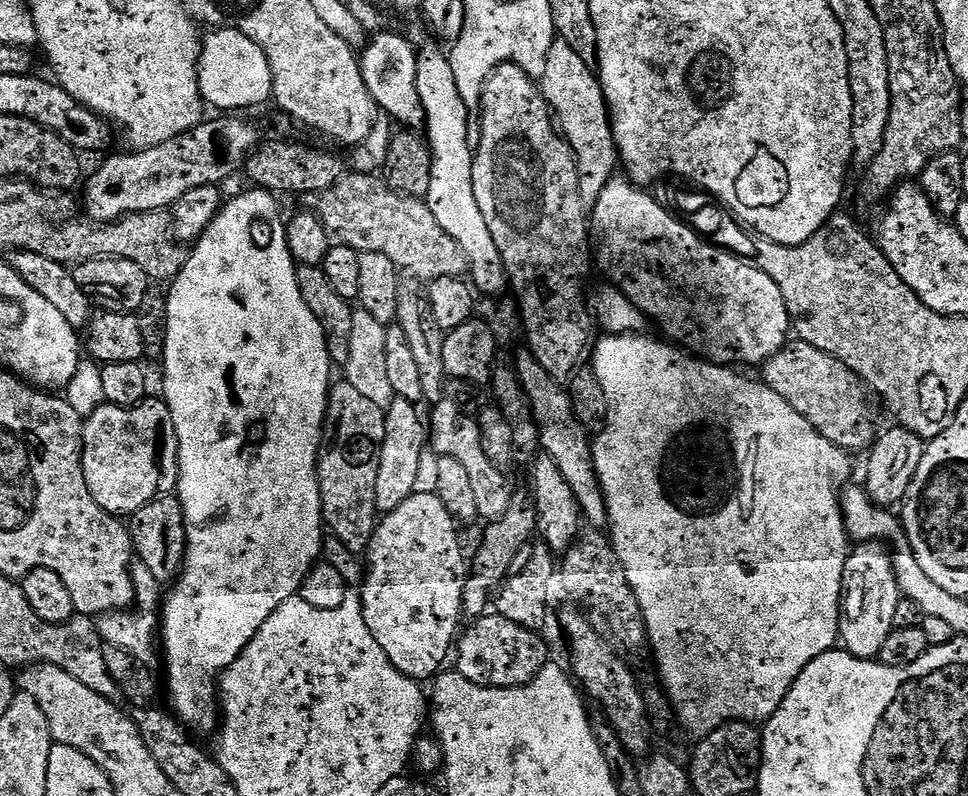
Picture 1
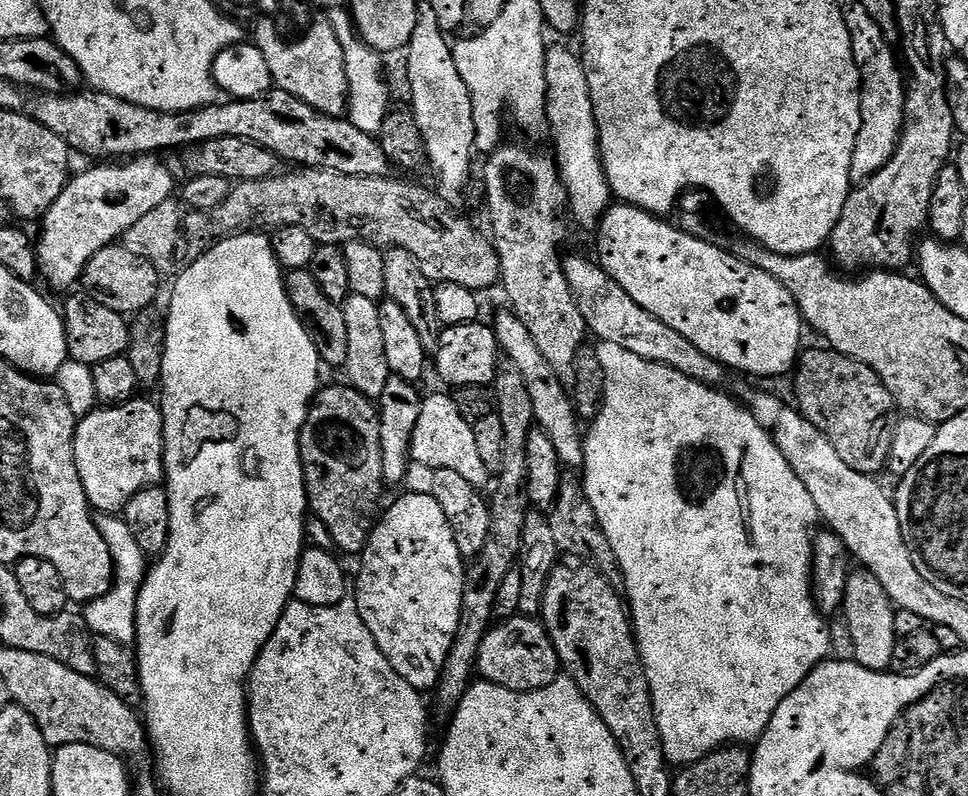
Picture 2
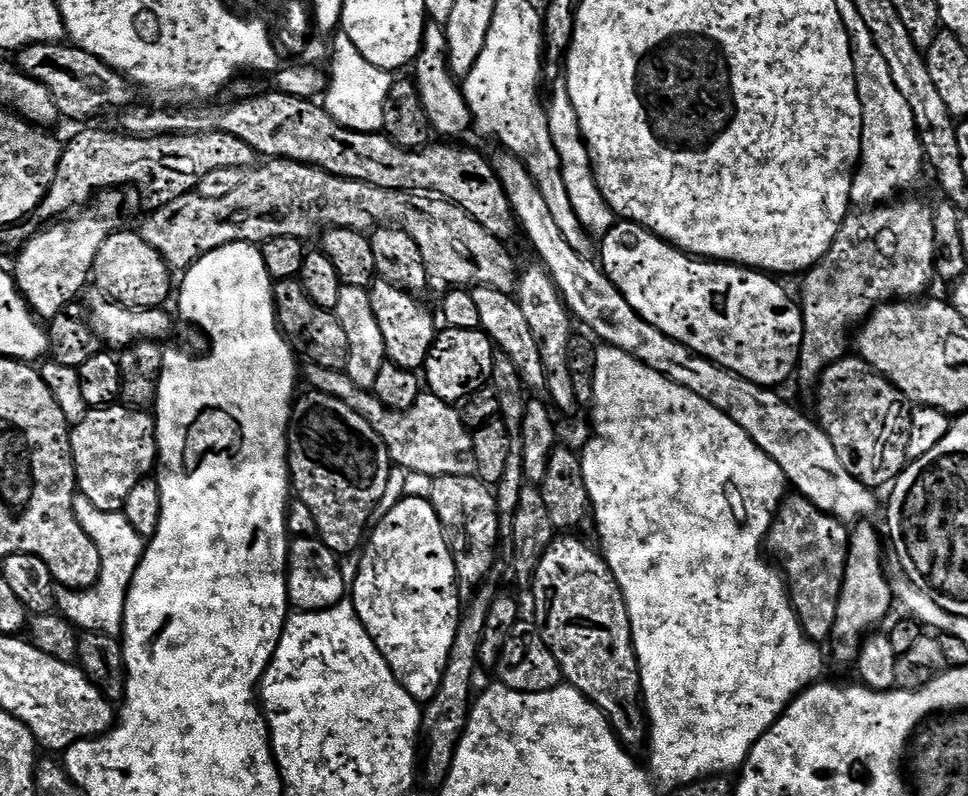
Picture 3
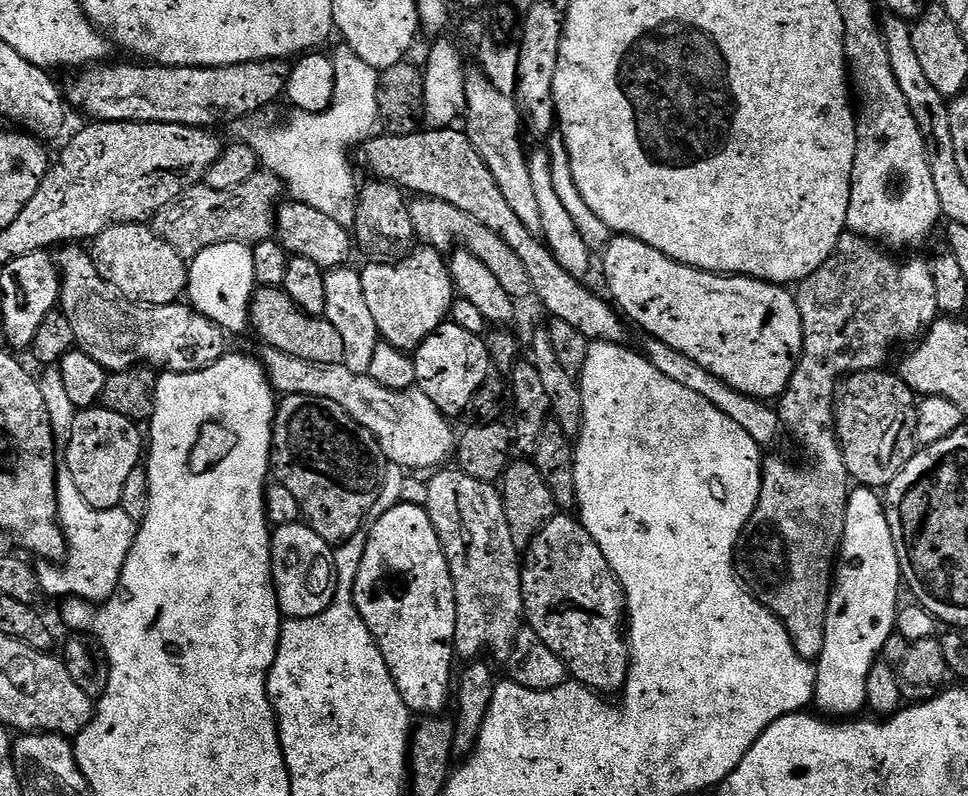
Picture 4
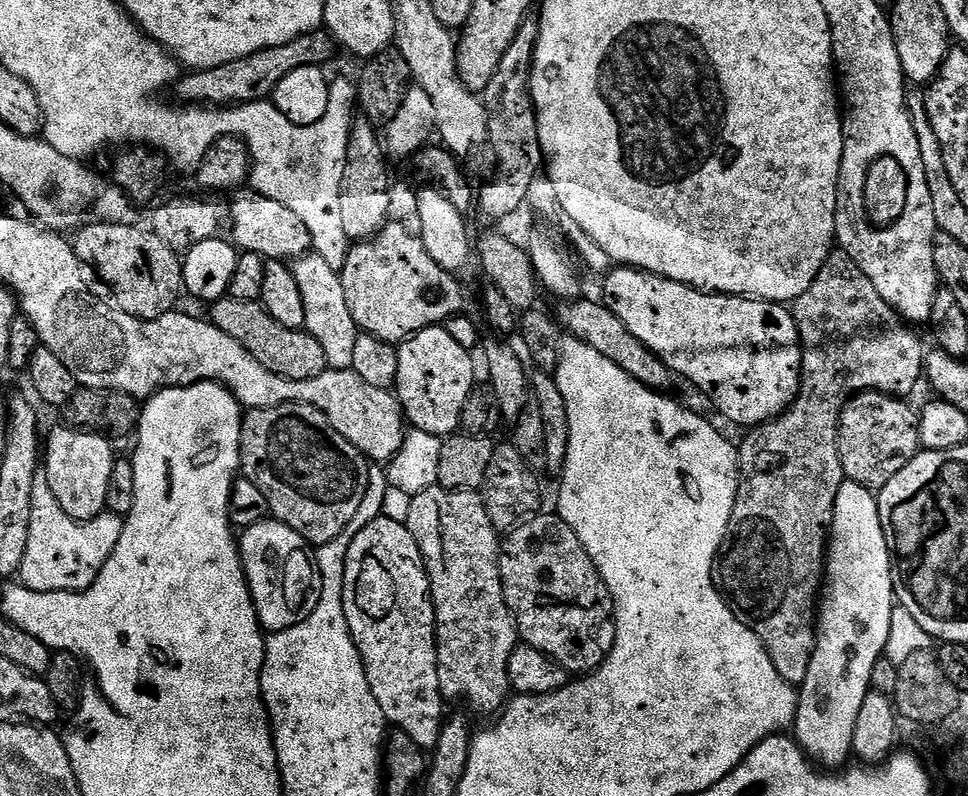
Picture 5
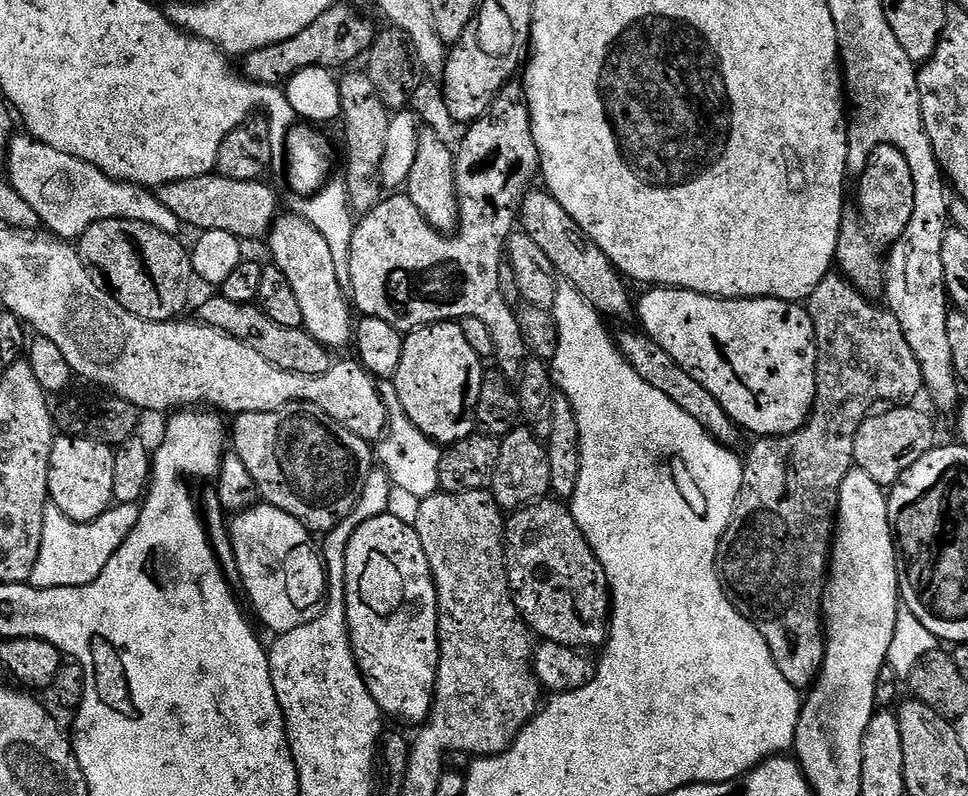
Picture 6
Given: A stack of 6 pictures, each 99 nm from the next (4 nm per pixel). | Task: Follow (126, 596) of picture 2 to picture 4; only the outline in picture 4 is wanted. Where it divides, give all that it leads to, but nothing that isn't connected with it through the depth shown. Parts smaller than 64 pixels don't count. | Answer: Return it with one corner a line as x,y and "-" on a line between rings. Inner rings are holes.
67,466
57,467
56,497
58,498
58,514
60,526
64,529
64,537
68,539
68,554
63,563
42,562
37,565
40,589
45,597
60,596
59,598
75,598
89,602
103,602
111,598
120,587
120,575
124,573
124,563
136,540
138,531
137,521
130,518
123,508
107,508
98,510
82,498
82,490
74,483

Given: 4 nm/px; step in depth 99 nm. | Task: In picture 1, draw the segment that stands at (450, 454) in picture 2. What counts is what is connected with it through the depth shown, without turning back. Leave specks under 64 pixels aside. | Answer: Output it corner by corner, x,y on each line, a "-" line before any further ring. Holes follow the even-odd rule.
441,399
435,405
432,412
432,424
430,420
430,448
436,456
449,456
454,462
466,470
470,478
470,486
473,487
475,510
477,515
486,522
503,519
509,513
512,500
512,492
504,478
505,473
493,466
486,458
486,450
482,450
482,434
479,423
473,417
467,416
454,402

